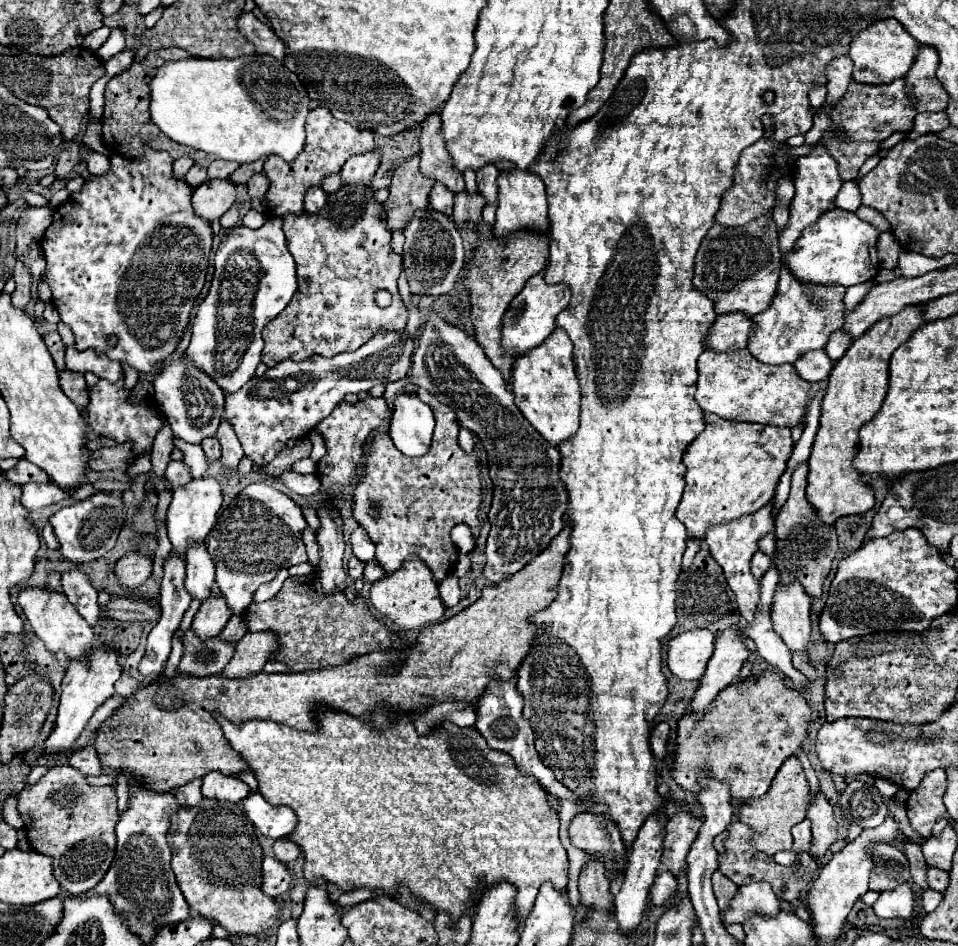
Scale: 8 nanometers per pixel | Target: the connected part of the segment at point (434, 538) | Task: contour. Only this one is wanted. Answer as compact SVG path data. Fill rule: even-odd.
M418 388L416 394L432 408L436 418L430 450L412 460L394 446L386 432L376 434L370 452L364 456L364 472L358 476L352 490L352 516L372 538L376 560L386 574L396 572L408 556L416 554L428 564L434 578L440 582L450 568L456 566L458 548L450 540L452 528L456 524L468 524L472 536L480 536L478 506L482 500L482 480L476 454L466 454L458 446L460 424L452 408L438 402L424 388Z

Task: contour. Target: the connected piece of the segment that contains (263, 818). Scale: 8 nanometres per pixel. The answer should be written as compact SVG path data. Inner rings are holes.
M252 792L242 800L242 808L250 822L268 838L284 838L296 828L296 814L292 808L268 804L260 792Z

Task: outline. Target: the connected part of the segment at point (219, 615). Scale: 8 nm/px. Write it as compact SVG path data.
M222 594L210 596L208 602L204 600L200 610L196 612L192 630L196 632L198 638L206 640L206 638L218 636L230 618L232 618L232 612L228 612L228 604L226 604L224 596Z

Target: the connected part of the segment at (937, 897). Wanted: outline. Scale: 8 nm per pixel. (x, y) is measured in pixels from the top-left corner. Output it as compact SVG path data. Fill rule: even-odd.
M932 888L922 890L922 908L924 908L926 912L936 910L938 904L940 904L940 900L942 900L942 894L940 894L940 892L936 892L936 890L932 890Z

